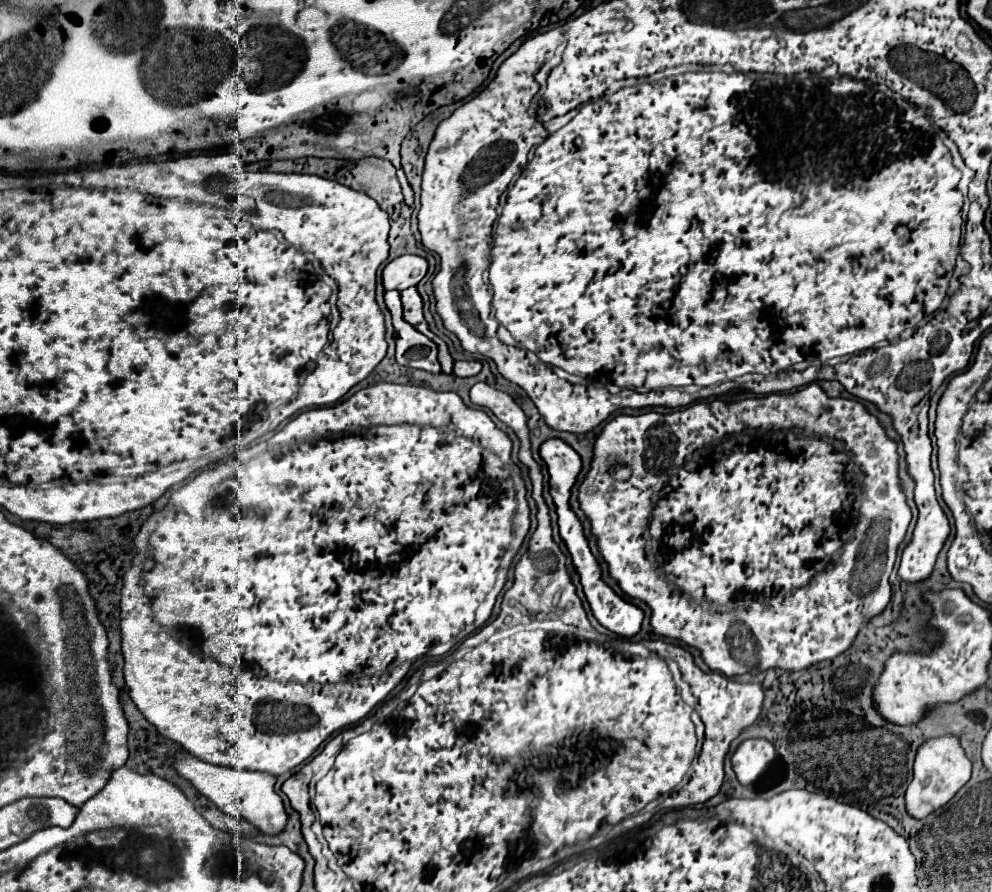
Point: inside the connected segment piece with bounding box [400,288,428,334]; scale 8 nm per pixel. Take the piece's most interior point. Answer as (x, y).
(411, 302)

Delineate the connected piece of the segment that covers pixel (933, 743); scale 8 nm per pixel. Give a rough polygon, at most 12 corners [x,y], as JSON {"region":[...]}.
{"region":[[956,736],[918,748],[908,816],[944,808],[970,780]]}

